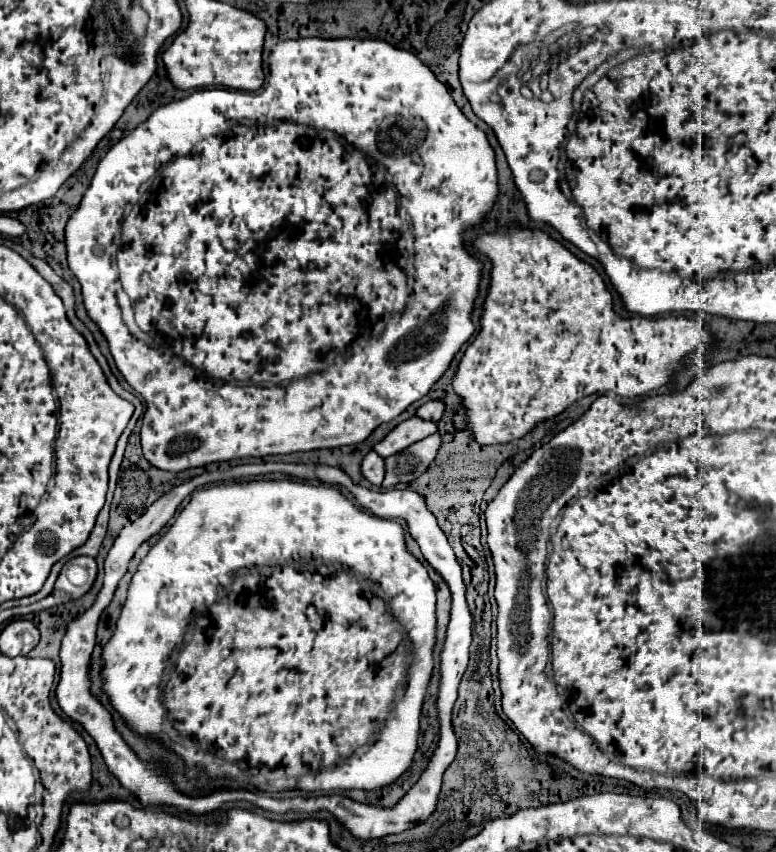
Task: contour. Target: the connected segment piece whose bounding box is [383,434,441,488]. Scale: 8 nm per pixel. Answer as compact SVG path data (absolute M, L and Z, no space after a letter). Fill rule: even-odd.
M431 434L421 442L415 442L409 448L401 450L399 454L389 456L385 460L387 474L383 480L383 488L393 488L401 482L413 482L415 478L419 478L435 460L439 446L441 446L441 436Z

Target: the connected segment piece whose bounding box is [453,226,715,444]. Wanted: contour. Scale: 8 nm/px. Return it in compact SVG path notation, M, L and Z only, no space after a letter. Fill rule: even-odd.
M513 226L513 230L507 230L507 232L481 236L477 240L477 248L481 252L485 252L491 258L491 262L493 262L491 286L489 286L489 292L487 292L487 298L485 298L485 306L483 306L481 332L477 334L477 338L465 350L463 360L459 364L459 370L457 370L455 378L453 378L453 386L455 386L455 392L459 396L463 396L465 408L469 408L469 426L473 428L473 436L475 436L475 440L479 444L507 444L507 442L513 442L517 438L523 438L541 420L549 420L549 418L561 414L567 406L571 406L579 398L595 394L595 392L615 392L621 398L635 398L635 396L647 394L647 392L651 392L651 390L655 390L655 388L659 388L659 386L663 386L663 384L667 384L671 380L669 372L679 368L679 362L681 362L683 356L687 356L689 352L699 350L701 346L711 348L715 345L714 338L710 332L705 330L703 324L695 319L689 320L689 318L683 318L683 316L681 318L673 318L671 316L671 318L653 320L653 318L641 318L641 316L635 316L635 318L621 318L621 316L617 316L615 310L613 310L613 304L611 304L611 294L607 292L607 286L605 286L602 277L591 266L587 266L585 262L577 260L559 242L551 240L547 234L543 234L539 230L531 232L531 230L521 230L519 226Z

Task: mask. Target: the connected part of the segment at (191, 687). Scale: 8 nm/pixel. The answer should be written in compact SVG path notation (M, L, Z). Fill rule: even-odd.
M283 478L283 480L251 480L251 482L231 482L231 484L213 484L213 486L205 486L201 490L197 490L189 504L179 512L179 516L173 520L173 524L169 526L169 530L151 546L149 554L141 560L141 564L137 566L137 572L133 574L129 582L129 590L127 590L127 600L121 608L121 614L117 618L117 624L115 624L115 630L109 638L109 642L103 646L103 652L101 652L101 680L103 680L103 692L107 694L111 706L117 710L117 714L125 720L125 724L141 738L151 738L153 742L161 742L165 748L169 748L171 752L175 752L183 762L185 762L185 776L189 778L194 784L194 788L203 790L206 787L209 780L213 778L230 778L238 782L244 782L245 786L251 786L264 791L279 791L289 790L289 788L299 788L299 790L305 790L305 792L335 792L335 790L365 790L365 792L371 792L371 790L377 790L377 788L385 788L389 784L393 784L413 762L413 756L417 752L417 738L419 738L419 718L421 718L421 708L423 708L423 702L425 702L425 694L427 694L427 686L429 686L429 680L431 680L431 674L433 674L433 646L435 646L435 628L437 628L437 616L435 616L435 584L433 580L429 578L427 574L427 568L407 550L407 544L405 544L405 534L403 534L403 528L399 522L395 520L389 520L389 518L379 518L379 516L373 516L373 514L367 514L363 510L359 510L351 500L347 500L343 496L343 492L339 492L337 486L325 486L325 484L309 484L309 482L297 482L293 478ZM413 664L419 664L419 678L407 678L409 676L409 668ZM399 690L405 690L405 694L397 700L395 704L395 698L397 698L397 692ZM165 716L167 716L167 722L177 730L171 730L171 736L167 739L167 724L165 724L165 730L163 730L163 722L165 722ZM199 748L213 748L215 754L225 760L225 762L239 762L239 764L225 764L221 762L219 758L213 758L210 753L203 753Z

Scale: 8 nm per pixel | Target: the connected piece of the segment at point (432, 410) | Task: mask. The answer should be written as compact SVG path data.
M429 400L429 402L425 402L425 404L417 410L417 414L419 414L421 418L425 418L425 420L435 420L435 422L441 420L443 412L445 412L445 404L443 404L441 400Z

